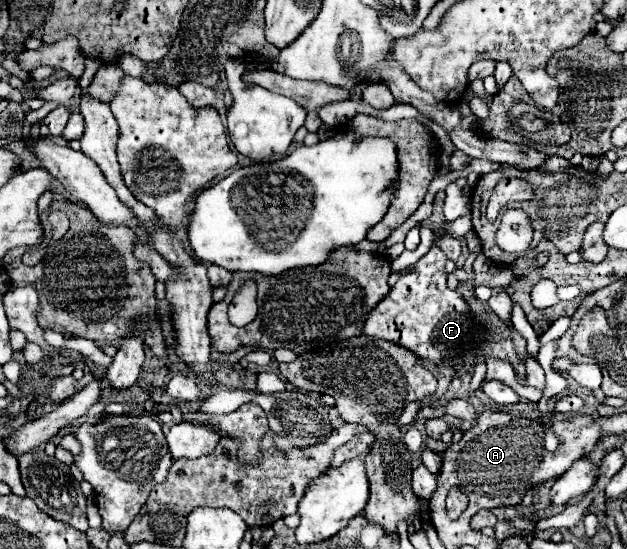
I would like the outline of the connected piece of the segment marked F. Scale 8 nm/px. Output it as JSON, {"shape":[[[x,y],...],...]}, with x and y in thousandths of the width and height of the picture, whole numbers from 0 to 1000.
{"shape":[[[692,441],[676,470],[670,470],[657,495],[638,503],[632,521],[619,539],[587,572],[581,590],[581,608],[593,616],[609,616],[641,634],[654,638],[673,659],[730,659],[730,648],[759,648],[759,634],[772,630],[775,594],[753,583],[746,550],[724,528],[711,521],[711,503],[705,503],[711,466]]]}

